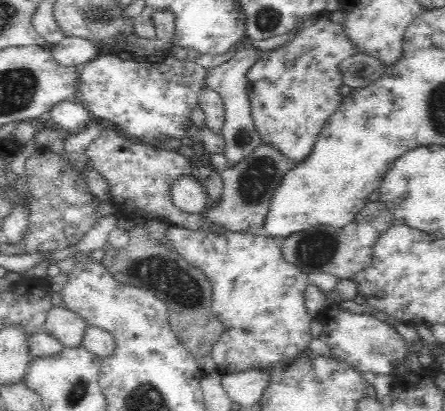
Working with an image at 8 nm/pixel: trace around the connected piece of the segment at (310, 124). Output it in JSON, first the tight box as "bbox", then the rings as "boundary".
{"bbox":[247,16,357,165],"boundary":[[[323,16],[321,18],[309,17],[301,24],[303,29],[297,37],[276,49],[261,51],[260,60],[250,67],[247,74],[247,95],[251,106],[251,117],[261,140],[276,145],[283,156],[296,165],[302,164],[312,154],[318,135],[322,132],[328,117],[343,100],[339,92],[343,82],[338,64],[348,56],[357,53],[344,34],[341,24],[332,23]]]}

